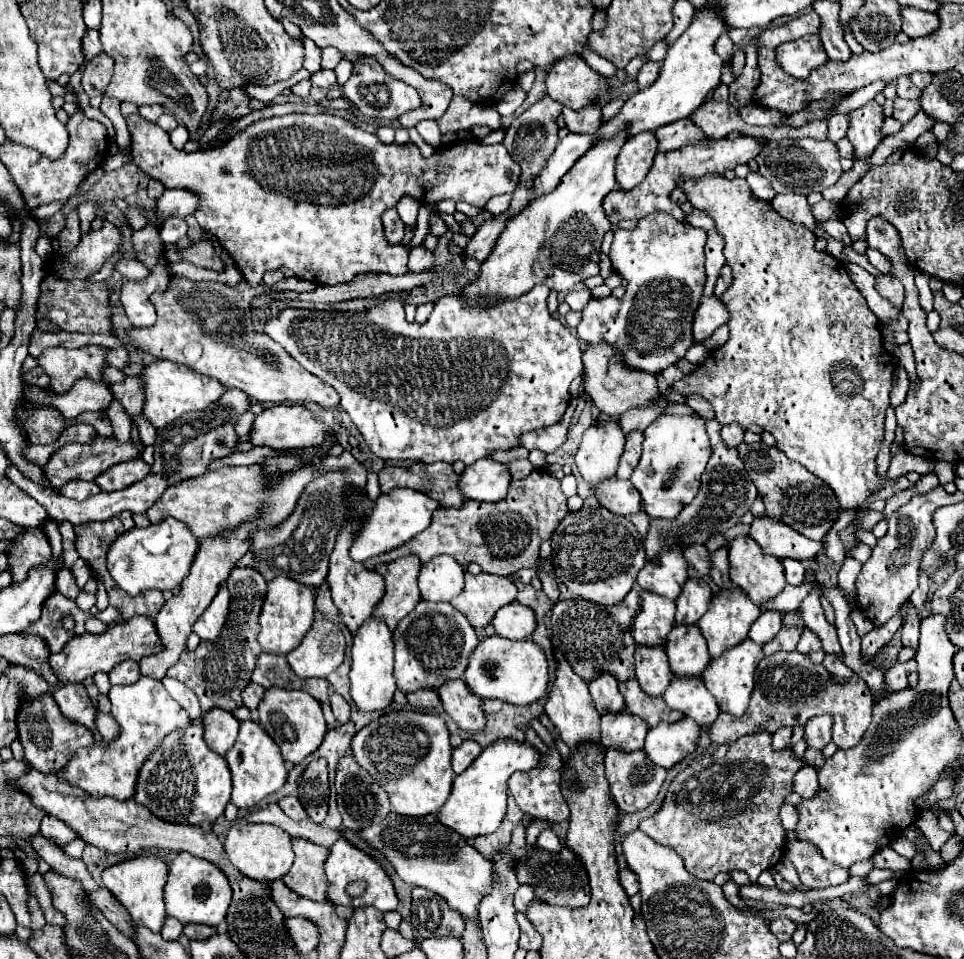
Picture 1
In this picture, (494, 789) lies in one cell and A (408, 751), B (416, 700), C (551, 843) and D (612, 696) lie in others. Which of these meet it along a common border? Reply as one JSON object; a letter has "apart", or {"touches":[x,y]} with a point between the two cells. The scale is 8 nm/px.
{"A":{"touches":[448,796]},"B":"apart","C":"apart","D":"apart"}

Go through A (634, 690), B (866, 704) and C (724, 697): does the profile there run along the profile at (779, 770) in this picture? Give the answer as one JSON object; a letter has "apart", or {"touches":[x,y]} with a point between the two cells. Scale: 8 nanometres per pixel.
{"A":"apart","B":{"touches":[742,736]},"C":"apart"}

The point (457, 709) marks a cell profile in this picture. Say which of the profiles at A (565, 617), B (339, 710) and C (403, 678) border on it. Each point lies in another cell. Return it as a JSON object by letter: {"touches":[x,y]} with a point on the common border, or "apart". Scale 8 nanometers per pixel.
{"A":"apart","B":"apart","C":{"touches":[449,680]}}

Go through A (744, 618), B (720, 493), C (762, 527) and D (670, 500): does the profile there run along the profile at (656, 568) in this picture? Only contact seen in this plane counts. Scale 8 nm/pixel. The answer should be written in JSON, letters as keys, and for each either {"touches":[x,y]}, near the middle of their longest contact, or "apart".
{"A":"apart","B":{"touches":[664,552]},"C":"apart","D":"apart"}

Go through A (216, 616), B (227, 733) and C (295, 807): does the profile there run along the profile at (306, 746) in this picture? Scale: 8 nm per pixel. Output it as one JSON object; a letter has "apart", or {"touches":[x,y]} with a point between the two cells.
{"A":"apart","B":"apart","C":"apart"}

